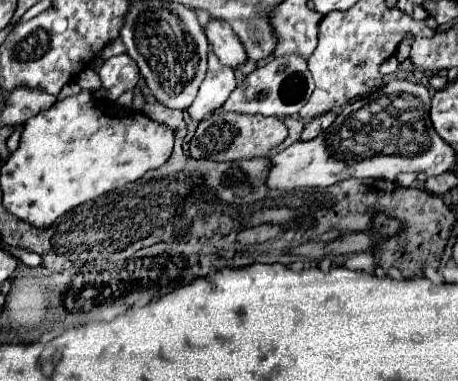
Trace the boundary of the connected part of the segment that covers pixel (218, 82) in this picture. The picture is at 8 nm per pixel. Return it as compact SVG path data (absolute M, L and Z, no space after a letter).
M210 50L208 52L208 74L200 86L200 92L194 104L188 108L190 118L200 122L206 118L206 114L222 108L222 102L228 100L232 90L234 90L234 70L230 66L222 66L216 54Z

